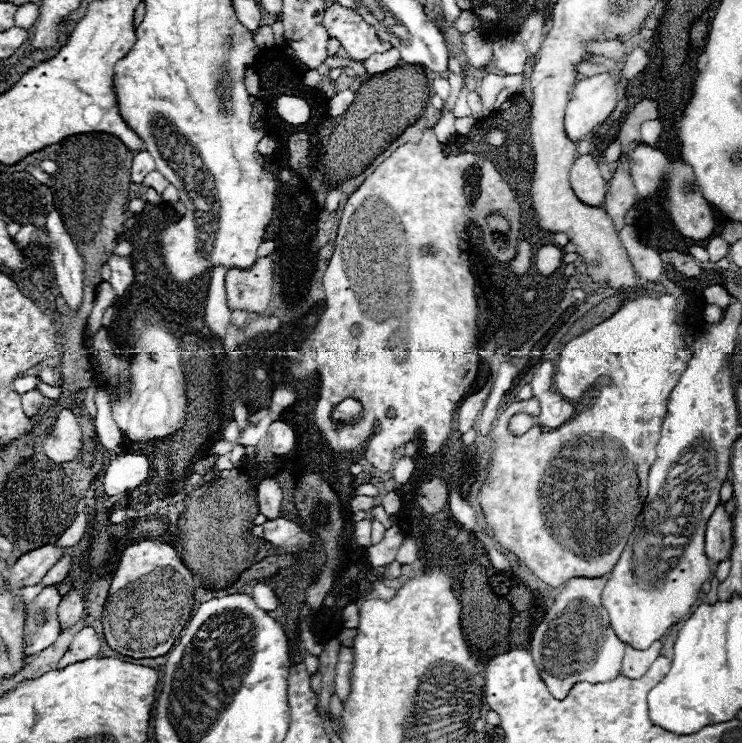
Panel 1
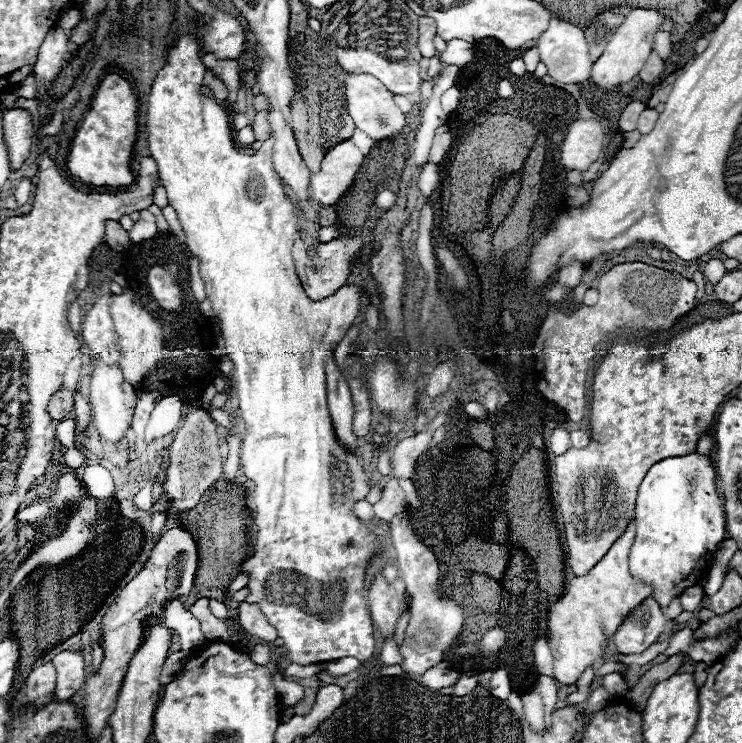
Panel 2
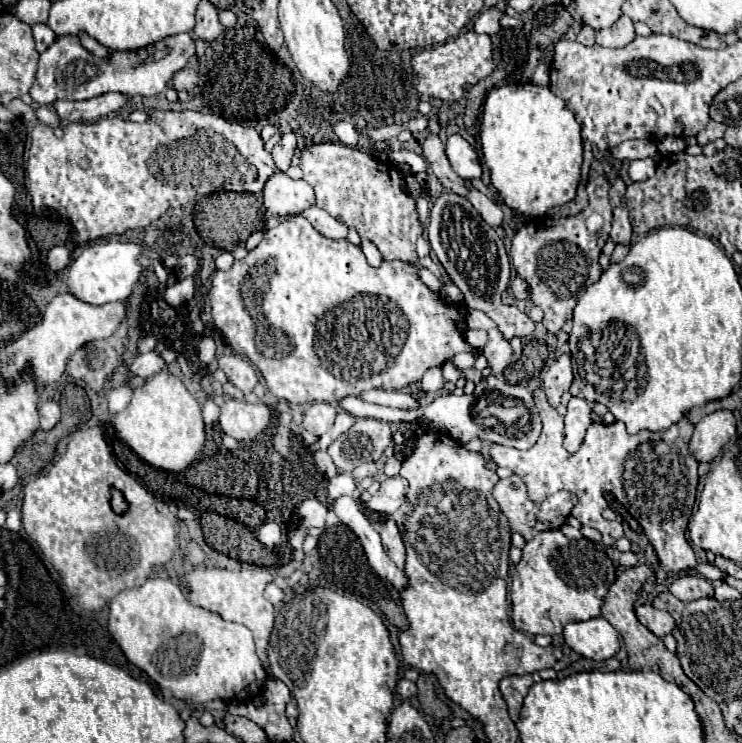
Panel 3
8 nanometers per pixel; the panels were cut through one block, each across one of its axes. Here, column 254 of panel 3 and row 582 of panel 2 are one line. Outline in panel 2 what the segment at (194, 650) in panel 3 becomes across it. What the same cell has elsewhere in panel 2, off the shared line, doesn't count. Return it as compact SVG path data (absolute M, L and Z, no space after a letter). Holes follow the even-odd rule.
M694 452L656 462L640 484L634 520L636 538L630 550L632 574L654 584L652 596L666 608L672 598L698 584L698 576L712 566L714 552L726 538L726 520L710 458Z

